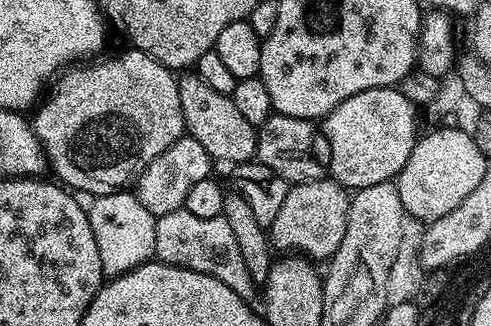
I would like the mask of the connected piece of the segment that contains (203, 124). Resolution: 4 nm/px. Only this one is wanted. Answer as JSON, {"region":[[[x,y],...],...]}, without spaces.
{"region":[[[186,73],[178,79],[180,93],[180,109],[186,122],[185,134],[191,135],[210,155],[211,160],[229,165],[249,163],[258,154],[258,132],[247,121],[228,95],[216,93],[216,89],[204,85],[197,74]]]}

